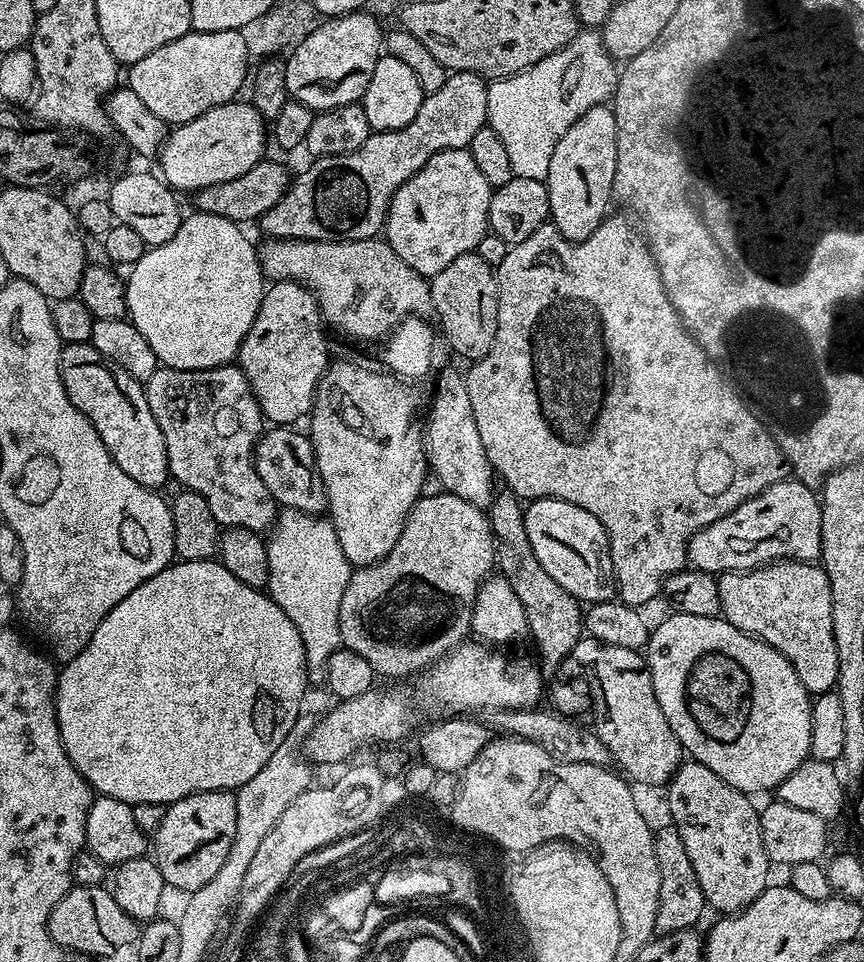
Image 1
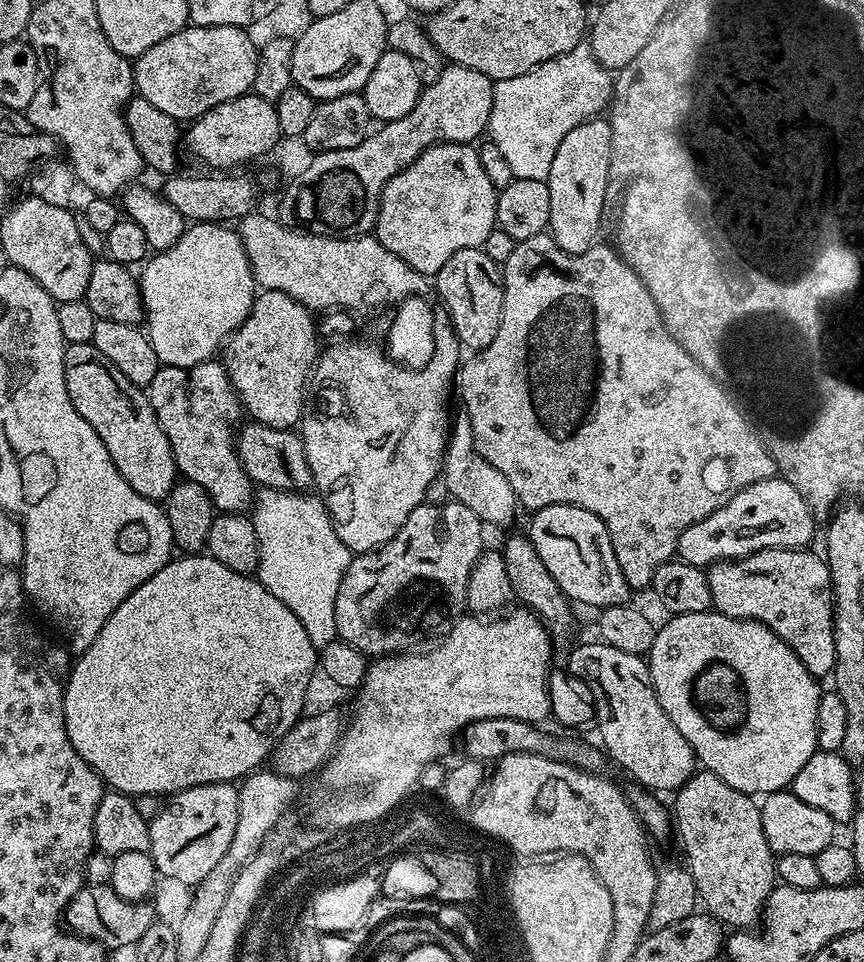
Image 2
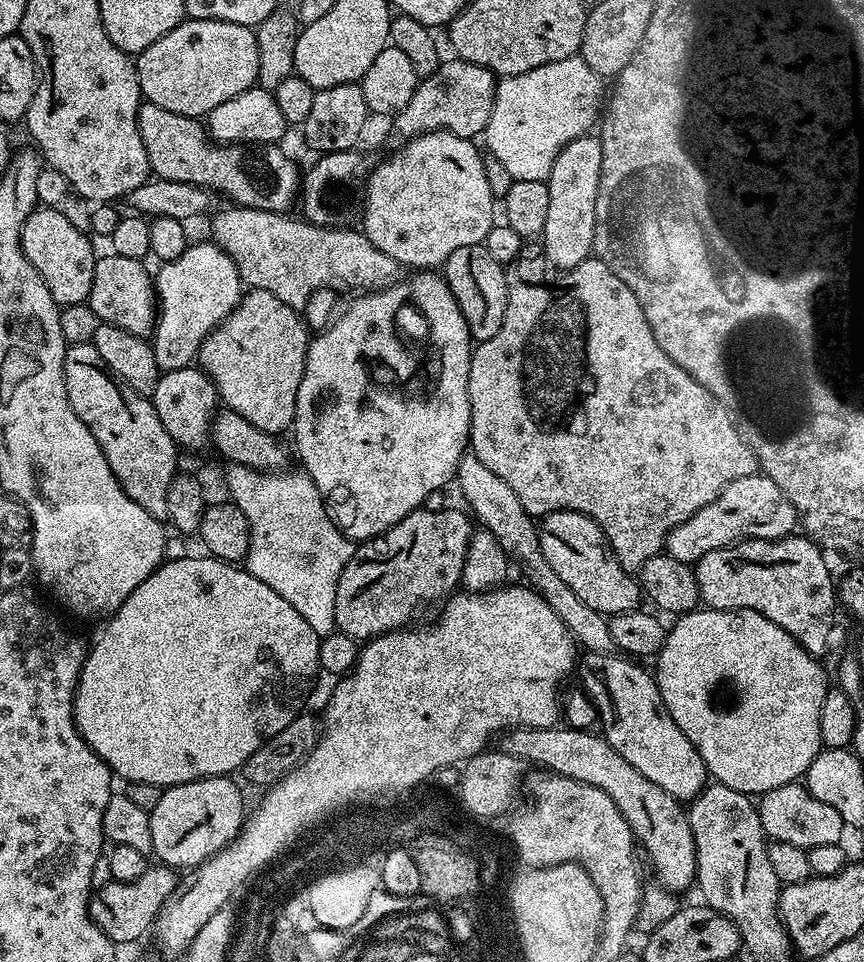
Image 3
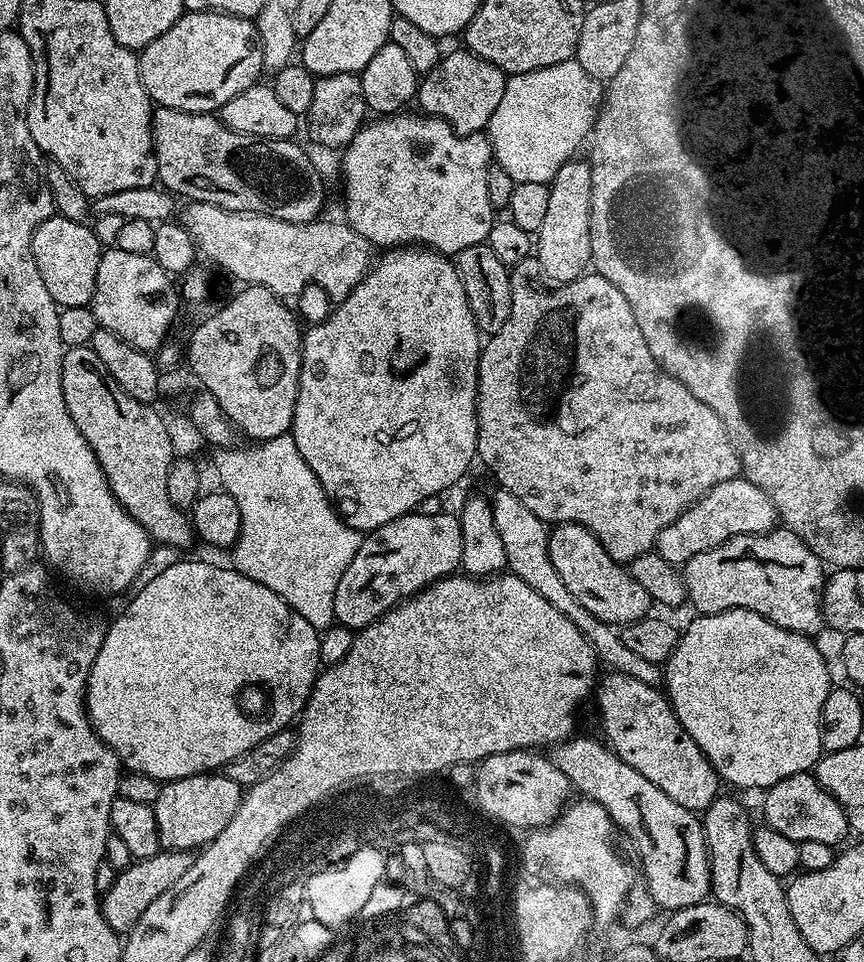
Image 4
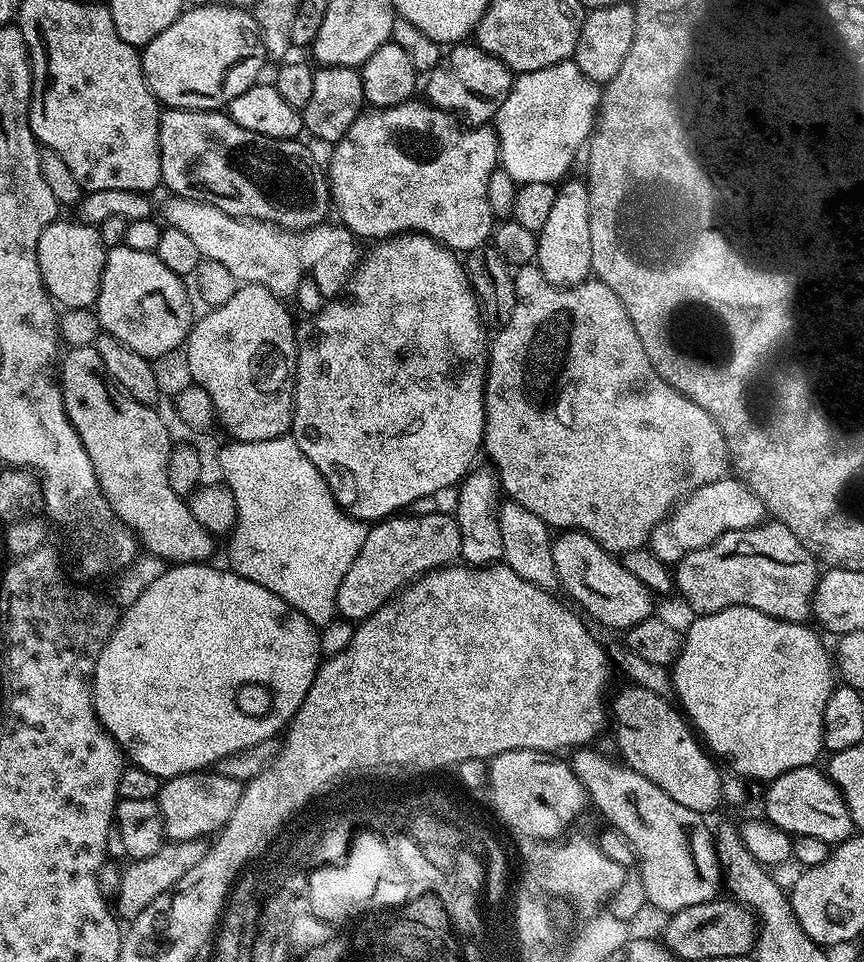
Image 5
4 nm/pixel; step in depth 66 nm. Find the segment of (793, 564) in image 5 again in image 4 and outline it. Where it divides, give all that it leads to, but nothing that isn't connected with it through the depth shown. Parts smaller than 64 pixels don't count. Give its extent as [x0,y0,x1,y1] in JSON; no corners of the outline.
[682,526,825,638]

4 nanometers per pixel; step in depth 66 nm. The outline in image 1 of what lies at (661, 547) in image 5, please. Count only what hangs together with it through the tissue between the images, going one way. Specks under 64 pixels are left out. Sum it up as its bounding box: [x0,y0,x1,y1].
[688,478,822,574]

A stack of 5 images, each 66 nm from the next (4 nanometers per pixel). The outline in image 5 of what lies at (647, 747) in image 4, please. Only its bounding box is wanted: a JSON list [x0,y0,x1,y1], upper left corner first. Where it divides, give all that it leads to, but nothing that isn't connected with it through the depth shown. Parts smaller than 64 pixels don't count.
[610,687,722,814]

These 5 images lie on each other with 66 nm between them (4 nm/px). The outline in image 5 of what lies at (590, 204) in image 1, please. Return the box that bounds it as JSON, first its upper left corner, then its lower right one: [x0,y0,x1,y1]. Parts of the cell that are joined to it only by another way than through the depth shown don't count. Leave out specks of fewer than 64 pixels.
[535,178,592,288]

